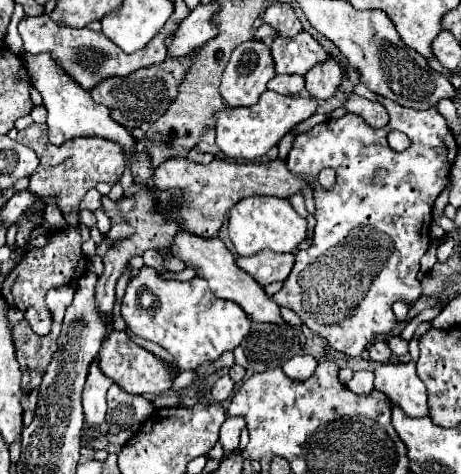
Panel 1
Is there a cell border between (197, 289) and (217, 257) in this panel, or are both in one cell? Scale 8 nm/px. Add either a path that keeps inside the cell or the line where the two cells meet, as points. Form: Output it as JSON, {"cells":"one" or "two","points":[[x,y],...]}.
{"cells":"two","points":[[197,276],[203,277],[207,281],[211,292],[218,299],[233,301],[236,305],[239,305],[242,311],[251,318],[251,322]]}

